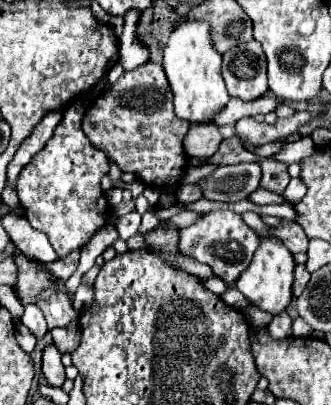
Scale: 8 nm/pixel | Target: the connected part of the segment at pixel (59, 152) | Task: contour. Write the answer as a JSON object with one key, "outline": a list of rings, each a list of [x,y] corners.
{"outline":[[[84,101],[70,105],[46,147],[32,157],[16,181],[20,205],[26,211],[24,217],[34,229],[48,235],[50,245],[60,259],[82,249],[110,217],[108,199],[100,187],[100,179],[108,173],[108,157],[84,137],[80,125],[84,113]]]}

